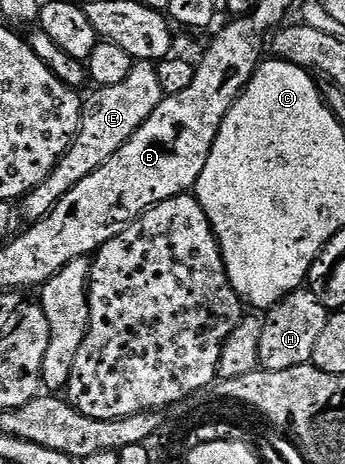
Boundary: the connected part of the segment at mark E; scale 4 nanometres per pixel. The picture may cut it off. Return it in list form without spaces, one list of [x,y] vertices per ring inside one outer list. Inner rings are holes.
[[[136,62],[131,68],[129,77],[117,85],[108,87],[95,87],[91,96],[86,96],[83,105],[83,119],[79,122],[79,132],[75,135],[74,141],[69,145],[69,149],[57,161],[53,173],[41,181],[35,189],[23,196],[21,206],[23,206],[23,215],[27,218],[28,224],[36,223],[37,220],[45,218],[52,209],[77,185],[77,181],[85,181],[89,173],[101,169],[137,129],[157,109],[157,105],[165,98],[161,89],[161,81],[157,81],[157,69],[155,63]]]

